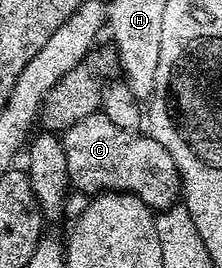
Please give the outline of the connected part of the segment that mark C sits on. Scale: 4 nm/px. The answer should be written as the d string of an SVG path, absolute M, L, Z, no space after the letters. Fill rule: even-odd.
M103 111L90 114L82 118L82 122L74 122L62 134L64 141L64 153L66 154L66 170L71 187L87 194L99 194L101 192L129 192L132 196L142 198L146 206L153 210L161 210L171 207L181 199L180 167L170 158L170 150L162 146L150 134L143 134L136 130L119 128L110 122L110 118L104 116Z

